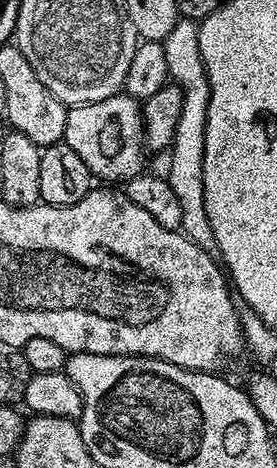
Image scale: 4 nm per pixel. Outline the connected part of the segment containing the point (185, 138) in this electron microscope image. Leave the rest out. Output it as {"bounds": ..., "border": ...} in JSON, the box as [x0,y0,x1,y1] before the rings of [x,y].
{"bounds":[163,19,217,255],"border":[[[179,19],[175,27],[171,27],[171,35],[167,35],[163,42],[167,55],[167,71],[172,84],[178,85],[183,95],[183,107],[179,111],[179,125],[175,127],[171,152],[168,154],[170,157],[167,180],[171,191],[175,191],[175,199],[179,199],[179,208],[183,210],[180,232],[184,233],[185,238],[191,243],[195,243],[195,247],[213,255],[217,253],[217,244],[207,219],[203,199],[203,143],[205,142],[209,84],[203,67],[203,59],[199,55],[197,27],[196,20]]]}

